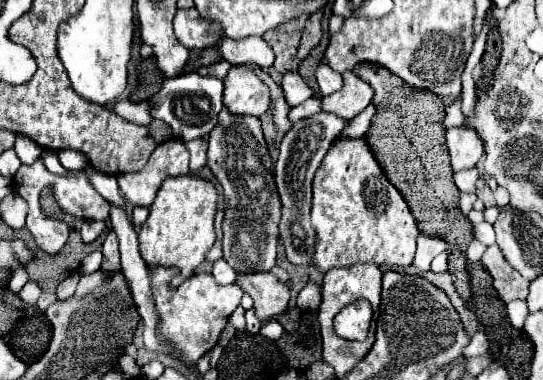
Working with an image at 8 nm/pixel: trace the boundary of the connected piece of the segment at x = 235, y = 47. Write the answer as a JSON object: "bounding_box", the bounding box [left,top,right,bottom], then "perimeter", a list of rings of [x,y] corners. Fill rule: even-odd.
{"bounding_box":[220,36,274,68],"perimeter":[[[248,36],[244,40],[228,40],[224,38],[220,44],[222,58],[230,64],[246,64],[254,62],[260,68],[272,68],[274,64],[274,52],[272,46],[264,38]]]}

